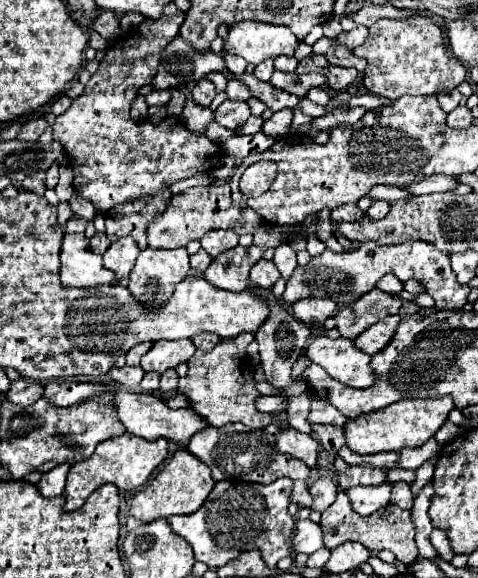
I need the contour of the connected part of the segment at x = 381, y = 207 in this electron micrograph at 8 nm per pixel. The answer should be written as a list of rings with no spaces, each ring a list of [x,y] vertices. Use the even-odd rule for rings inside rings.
[[[373,201],[373,205],[365,213],[371,219],[383,219],[389,213],[389,207],[391,207],[389,201]]]

